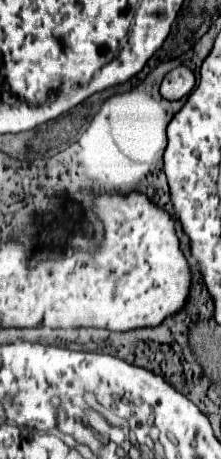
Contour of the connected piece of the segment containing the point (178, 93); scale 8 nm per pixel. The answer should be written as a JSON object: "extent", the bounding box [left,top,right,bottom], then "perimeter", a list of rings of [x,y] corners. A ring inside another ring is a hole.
{"extent":[161,66,195,100],"perimeter":[[[179,66],[171,70],[161,84],[161,96],[167,100],[181,100],[195,86],[195,74],[187,66]]]}

